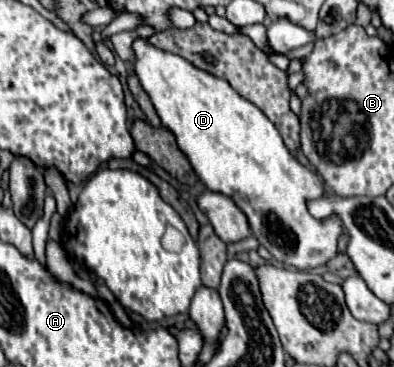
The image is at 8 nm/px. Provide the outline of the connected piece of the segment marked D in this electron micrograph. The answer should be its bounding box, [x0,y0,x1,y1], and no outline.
[132,36,342,270]

